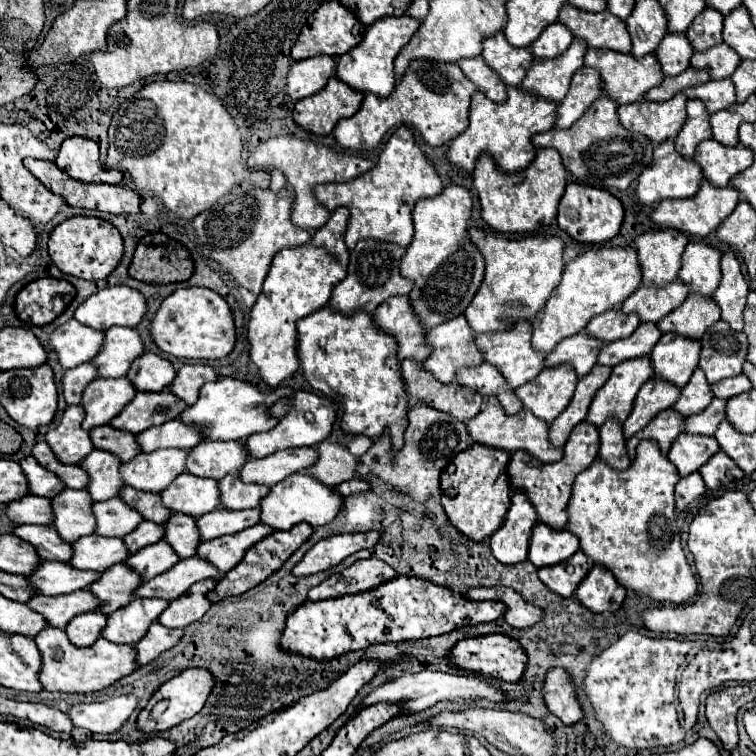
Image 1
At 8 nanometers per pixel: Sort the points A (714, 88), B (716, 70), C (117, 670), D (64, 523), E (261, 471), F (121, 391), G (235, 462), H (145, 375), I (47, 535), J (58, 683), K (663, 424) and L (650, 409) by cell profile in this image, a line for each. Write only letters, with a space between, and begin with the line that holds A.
A
B
C J
D
E
F
G
H
I
K
L

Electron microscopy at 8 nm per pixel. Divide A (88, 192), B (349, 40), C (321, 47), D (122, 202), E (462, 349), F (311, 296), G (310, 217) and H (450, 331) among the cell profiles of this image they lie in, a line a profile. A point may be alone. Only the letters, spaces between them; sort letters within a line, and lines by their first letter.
A D
B C
E H
F
G

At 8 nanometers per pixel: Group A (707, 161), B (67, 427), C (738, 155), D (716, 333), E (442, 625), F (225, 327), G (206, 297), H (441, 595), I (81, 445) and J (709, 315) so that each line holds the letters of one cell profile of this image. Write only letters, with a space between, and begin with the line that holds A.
A C
B I
D
E H
F G
J

